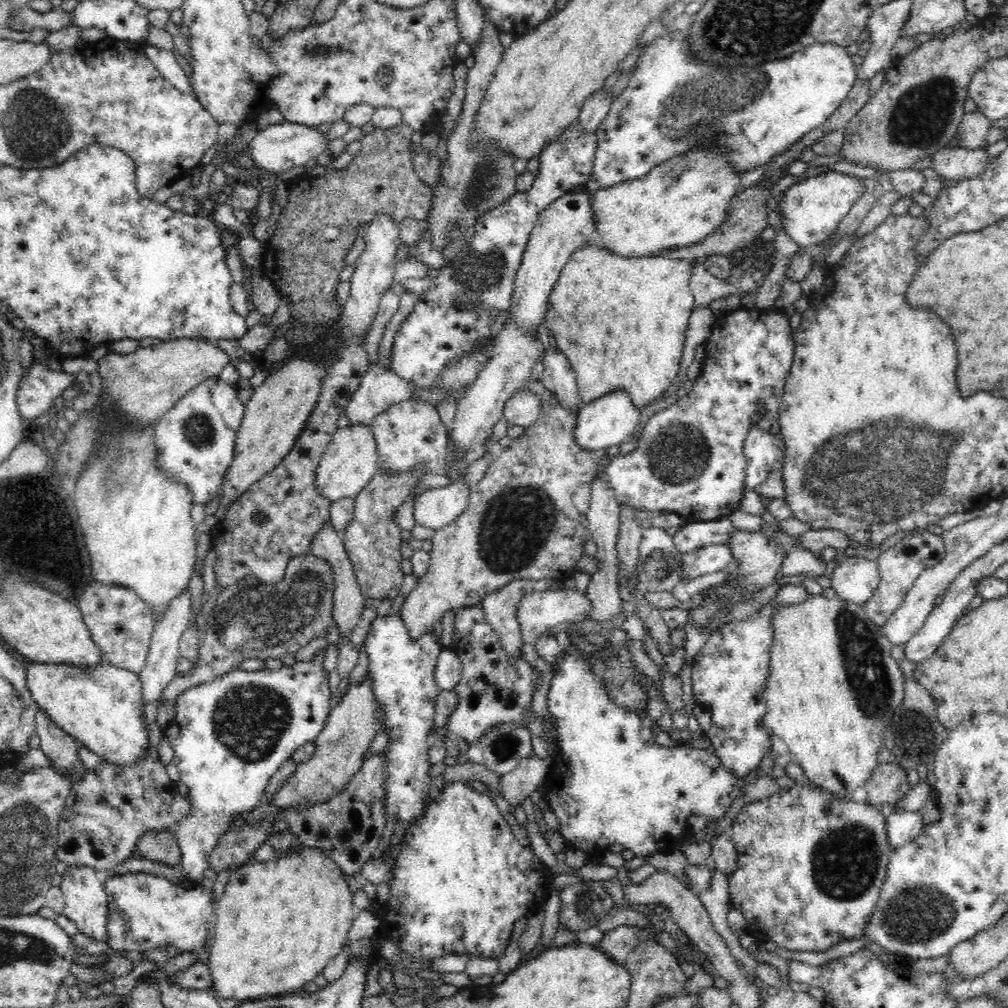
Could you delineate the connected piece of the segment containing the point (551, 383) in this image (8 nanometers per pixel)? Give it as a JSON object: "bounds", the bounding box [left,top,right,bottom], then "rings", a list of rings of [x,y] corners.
{"bounds":[543,345,582,409],"rings":[[[551,345],[543,356],[543,384],[552,391],[558,402],[566,409],[578,409],[582,406],[577,393],[577,380],[570,361]]]}

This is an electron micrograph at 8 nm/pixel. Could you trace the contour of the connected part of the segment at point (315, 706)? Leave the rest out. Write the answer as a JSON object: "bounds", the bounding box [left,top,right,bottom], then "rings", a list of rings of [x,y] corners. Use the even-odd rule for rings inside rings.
{"bounds":[164,648,333,883],"rings":[[[326,648],[315,652],[308,662],[298,661],[278,670],[267,667],[251,672],[236,669],[210,682],[187,688],[178,696],[175,716],[164,728],[164,735],[174,750],[172,761],[178,767],[181,781],[189,788],[189,815],[179,822],[174,831],[180,845],[180,864],[186,879],[202,883],[204,871],[209,869],[208,855],[217,845],[219,837],[230,829],[232,820],[256,808],[264,799],[264,790],[274,772],[292,758],[296,748],[314,743],[320,736],[333,708],[328,676],[324,673],[324,654]]]}

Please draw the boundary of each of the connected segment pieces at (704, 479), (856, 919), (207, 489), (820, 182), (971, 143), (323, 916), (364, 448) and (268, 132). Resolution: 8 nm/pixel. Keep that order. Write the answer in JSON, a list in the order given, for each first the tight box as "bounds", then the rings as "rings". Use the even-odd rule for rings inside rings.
[{"bounds":[607,307,794,522],"rings":[[[775,307],[771,310],[753,309],[745,310],[737,308],[735,311],[724,312],[720,317],[716,319],[714,326],[712,326],[712,334],[710,338],[705,342],[705,358],[702,360],[702,369],[697,378],[697,381],[693,383],[692,390],[686,395],[679,398],[674,404],[668,408],[663,409],[661,412],[652,415],[652,417],[646,422],[646,427],[642,430],[642,435],[637,443],[638,448],[630,454],[618,455],[612,459],[610,465],[607,466],[608,471],[608,483],[612,488],[614,497],[618,499],[620,504],[629,506],[632,510],[636,510],[640,516],[654,516],[661,512],[674,512],[678,513],[682,519],[686,522],[692,521],[713,521],[722,517],[730,516],[736,510],[740,508],[740,502],[743,498],[744,491],[746,490],[746,470],[747,461],[744,455],[744,442],[745,437],[750,433],[753,427],[757,427],[759,430],[768,432],[772,435],[779,436],[781,433],[779,422],[779,408],[780,402],[782,402],[782,394],[784,392],[784,384],[790,374],[790,368],[792,366],[794,358],[794,336],[792,328],[788,322],[789,317],[784,310],[777,310]],[[760,408],[767,410],[767,414],[764,417],[760,417],[758,422],[754,422],[754,415]]]},{"bounds":[728,783,894,952],"rings":[[[797,783],[790,789],[780,789],[768,798],[749,802],[733,822],[731,828],[733,834],[729,834],[735,844],[738,855],[736,870],[728,876],[728,888],[732,902],[732,908],[737,909],[750,920],[750,925],[756,932],[762,932],[769,942],[775,942],[780,947],[789,951],[800,952],[826,952],[835,944],[843,941],[861,939],[865,936],[866,926],[878,903],[881,888],[887,875],[891,854],[894,848],[891,847],[887,837],[887,826],[885,816],[874,807],[854,801],[834,800],[830,791],[822,791],[816,785]]]},{"bounds":[155,377,245,505],"rings":[[[220,377],[207,378],[189,390],[182,400],[166,412],[155,427],[158,467],[163,470],[168,479],[188,487],[194,505],[206,504],[217,497],[220,486],[226,478],[226,471],[234,460],[236,435],[245,414],[245,405],[236,397],[236,394],[238,394],[236,384],[226,382]]]},{"bounds":[779,171,866,248],"rings":[[[828,171],[794,183],[790,188],[785,188],[779,204],[782,217],[779,229],[784,230],[801,248],[820,244],[836,230],[840,220],[866,190],[862,181],[844,173]]]},{"bounds":[956,111,992,150],"rings":[[[982,111],[964,113],[956,133],[956,147],[968,150],[980,148],[991,128],[992,122]]]},{"bounds":[208,845,357,1002],"rings":[[[305,845],[302,848],[296,848],[296,850],[289,850],[284,857],[278,857],[276,860],[262,863],[258,861],[250,862],[249,864],[233,868],[225,885],[225,892],[216,904],[214,937],[210,940],[210,944],[208,944],[211,950],[208,966],[213,979],[211,991],[222,996],[222,998],[234,998],[234,1000],[244,1002],[276,996],[281,992],[298,990],[306,983],[315,981],[315,978],[324,971],[330,960],[338,956],[339,952],[348,943],[348,932],[353,920],[356,918],[357,911],[352,904],[353,893],[350,892],[344,875],[345,873],[341,868],[329,856],[326,856],[324,852],[317,848],[306,847]]]},{"bounds":[316,424,379,502],"rings":[[[350,424],[344,429],[338,429],[316,469],[316,489],[330,502],[344,498],[355,500],[362,488],[365,488],[376,476],[379,460],[371,426]]]},{"bounds":[246,121,330,173],"rings":[[[286,121],[260,129],[249,143],[246,154],[254,160],[257,168],[272,173],[286,172],[294,166],[305,165],[311,158],[322,154],[330,141],[326,133],[318,132],[316,127]]]}]

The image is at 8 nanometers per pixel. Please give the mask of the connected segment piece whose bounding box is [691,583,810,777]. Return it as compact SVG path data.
M801 584L780 586L776 597L760 607L759 616L753 620L735 620L722 624L718 630L709 633L706 644L694 656L692 663L692 691L697 704L711 712L712 726L705 736L710 738L711 746L722 764L733 775L743 777L752 772L768 754L773 743L773 732L763 723L766 714L764 699L765 684L769 677L770 649L773 643L772 617L782 605L801 603L810 593Z

